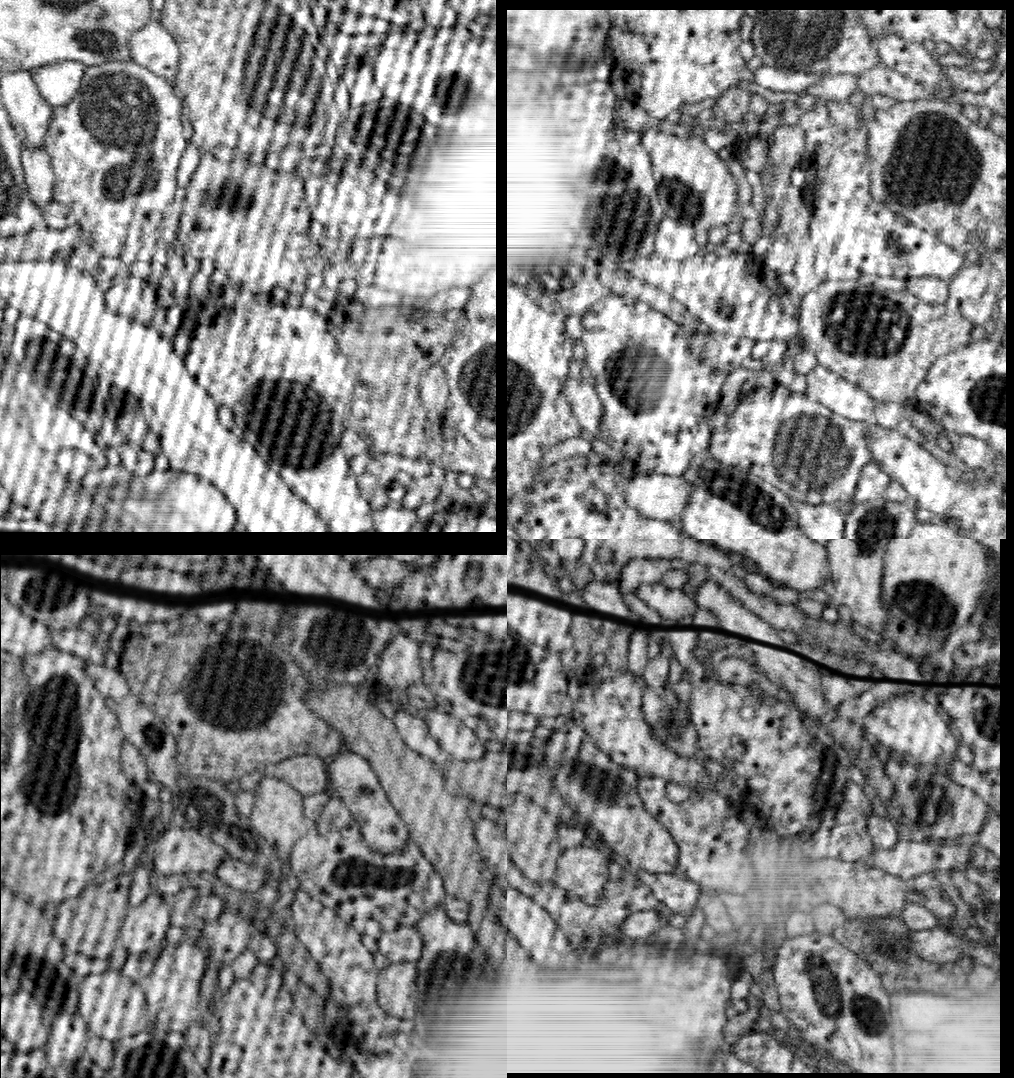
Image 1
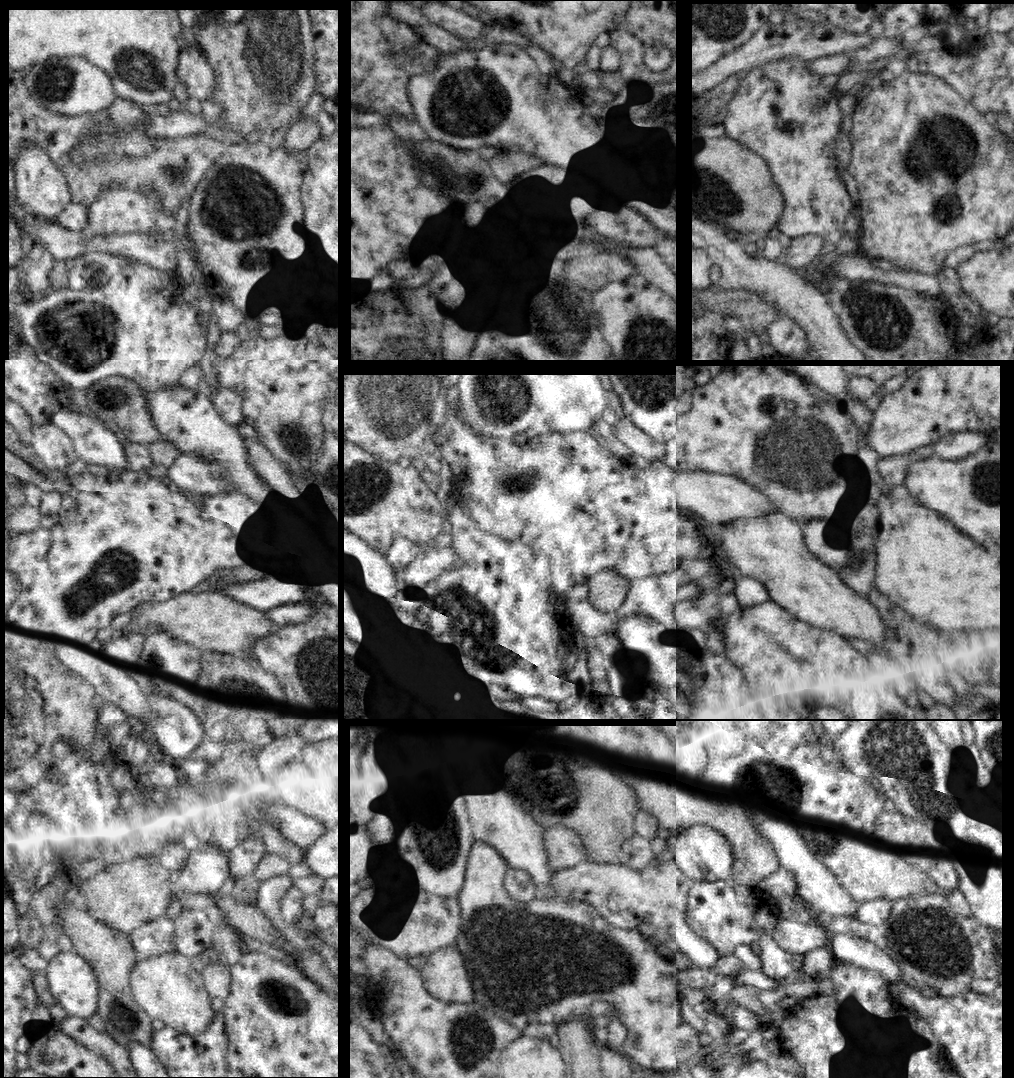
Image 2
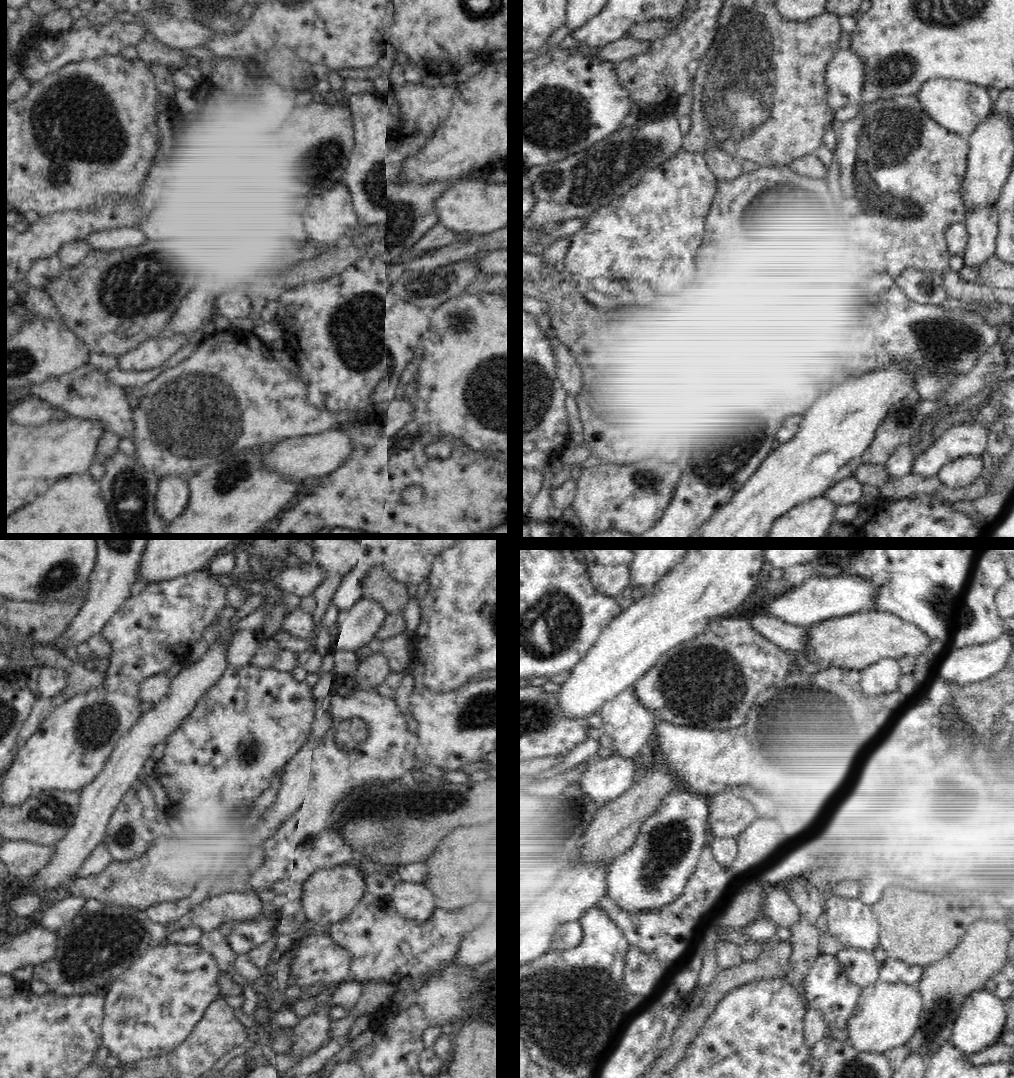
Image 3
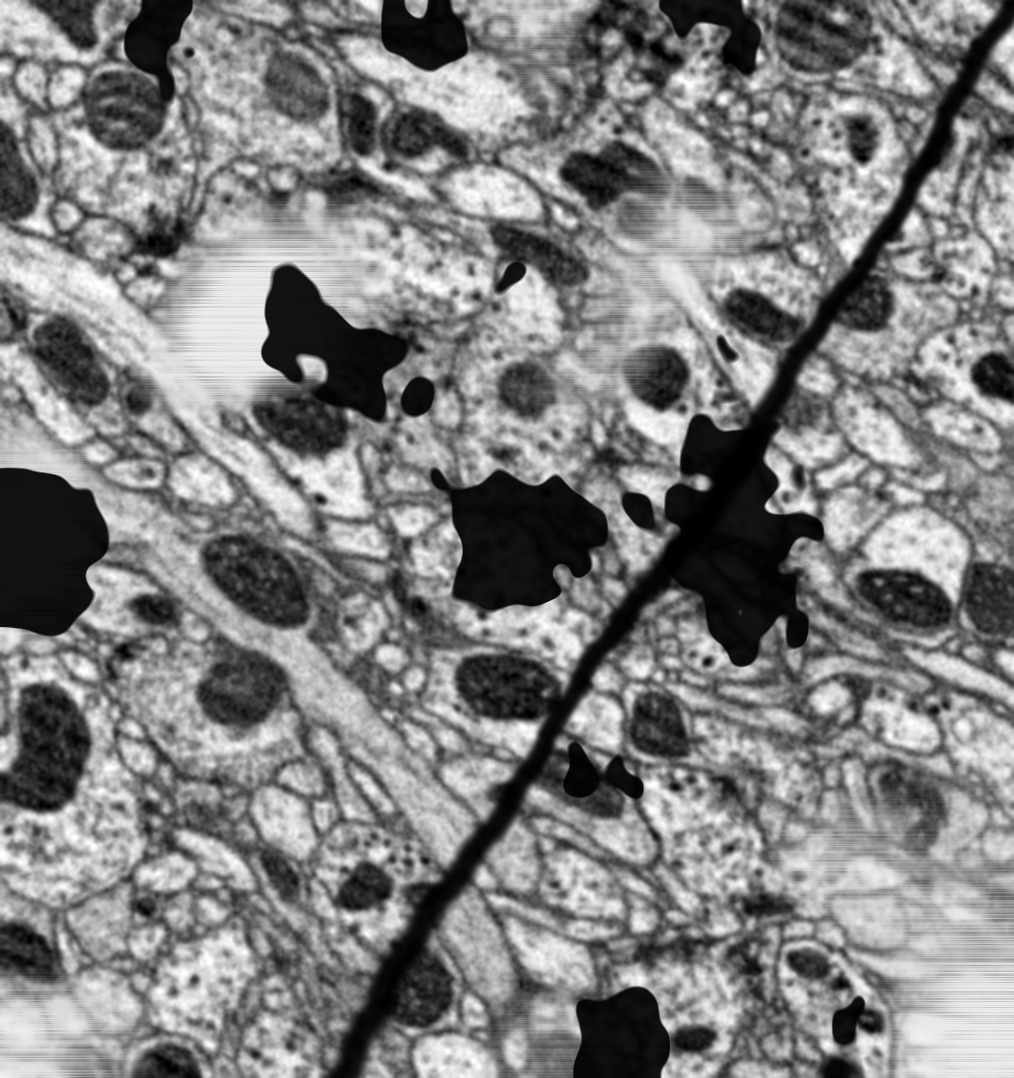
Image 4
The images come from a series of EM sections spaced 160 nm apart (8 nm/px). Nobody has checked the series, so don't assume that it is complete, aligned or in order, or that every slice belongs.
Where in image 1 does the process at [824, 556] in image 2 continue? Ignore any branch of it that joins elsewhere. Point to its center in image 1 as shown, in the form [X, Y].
[824, 525]

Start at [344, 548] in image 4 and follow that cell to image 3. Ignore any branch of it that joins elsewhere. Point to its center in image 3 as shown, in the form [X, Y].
[609, 580]

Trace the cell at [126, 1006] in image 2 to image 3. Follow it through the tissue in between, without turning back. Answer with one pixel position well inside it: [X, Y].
[980, 956]

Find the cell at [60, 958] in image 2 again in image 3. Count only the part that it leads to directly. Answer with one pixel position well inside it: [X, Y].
[981, 1020]

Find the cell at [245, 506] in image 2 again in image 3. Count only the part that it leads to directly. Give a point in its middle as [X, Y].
[803, 528]

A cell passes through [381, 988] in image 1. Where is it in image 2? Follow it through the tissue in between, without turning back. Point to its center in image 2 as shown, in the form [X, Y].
[443, 974]

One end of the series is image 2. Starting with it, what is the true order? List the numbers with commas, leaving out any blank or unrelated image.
2, 3, 1, 4

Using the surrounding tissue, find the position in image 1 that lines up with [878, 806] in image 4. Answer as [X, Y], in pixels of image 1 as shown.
[874, 795]

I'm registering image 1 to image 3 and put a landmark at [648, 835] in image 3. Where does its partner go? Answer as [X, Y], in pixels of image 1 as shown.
[393, 796]

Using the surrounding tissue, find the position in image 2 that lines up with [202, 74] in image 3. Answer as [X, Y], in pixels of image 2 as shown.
[809, 103]

